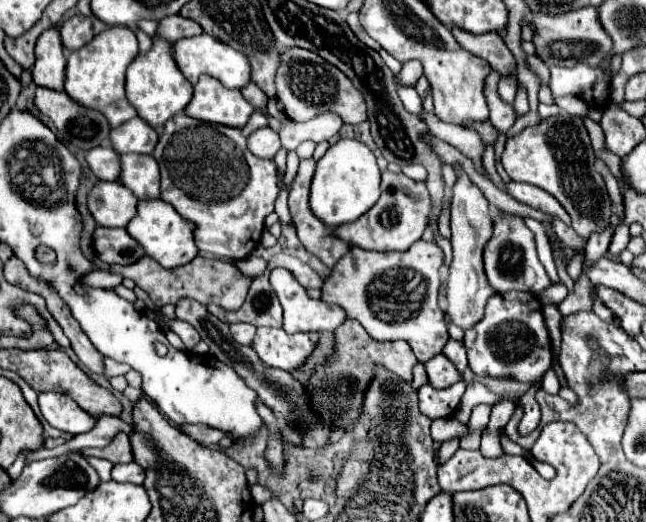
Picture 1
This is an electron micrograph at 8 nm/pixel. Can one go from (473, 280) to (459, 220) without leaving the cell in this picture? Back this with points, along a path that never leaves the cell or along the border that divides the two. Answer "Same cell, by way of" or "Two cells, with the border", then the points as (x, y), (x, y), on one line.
Same cell, by way of (471, 274)

